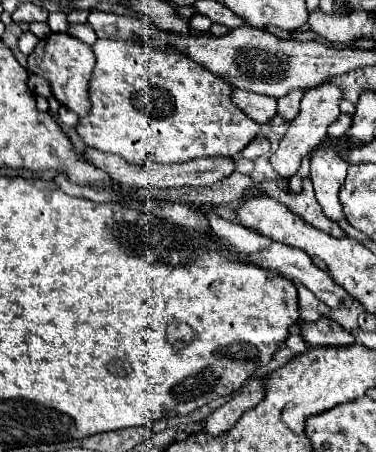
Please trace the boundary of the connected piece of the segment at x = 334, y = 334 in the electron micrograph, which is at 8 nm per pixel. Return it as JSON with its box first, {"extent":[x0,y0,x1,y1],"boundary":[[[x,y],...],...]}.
{"extent":[301,317,355,347],"boundary":[[[319,317],[313,323],[301,323],[301,337],[309,347],[317,345],[351,345],[355,337],[345,331],[337,321]]]}

